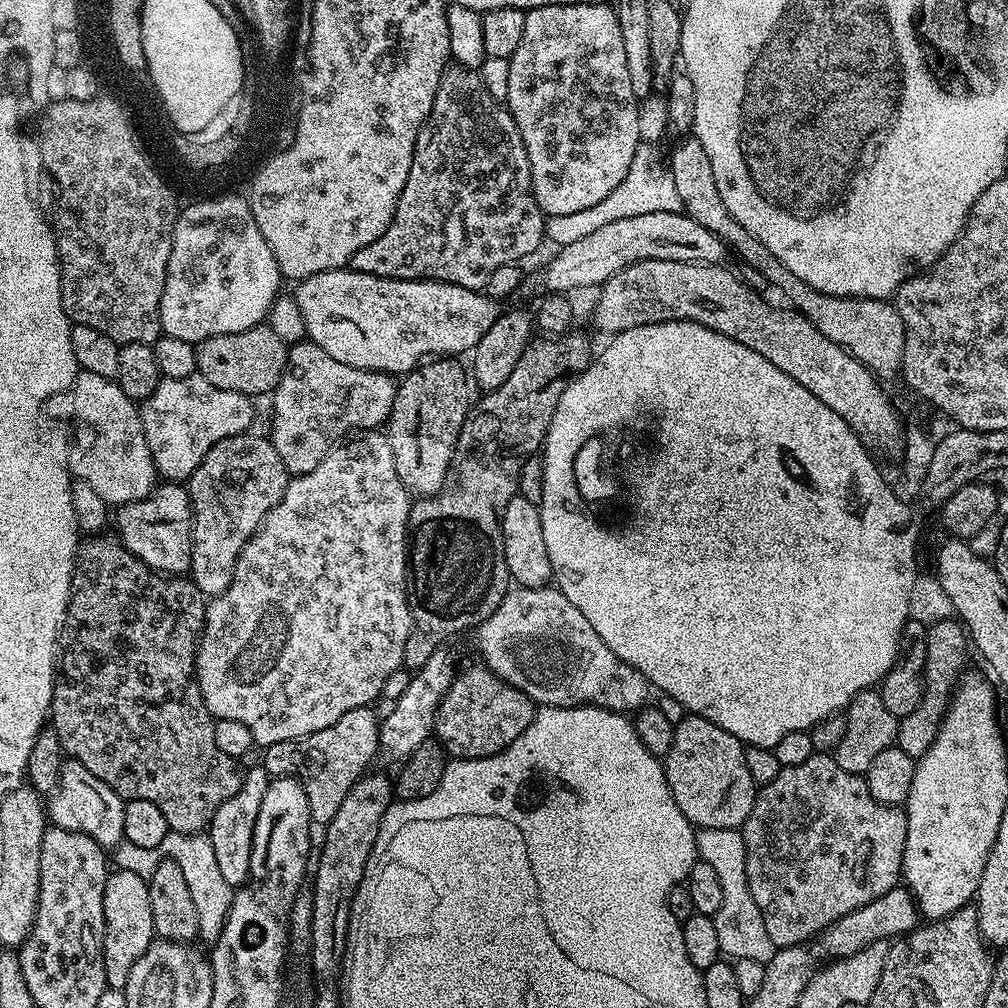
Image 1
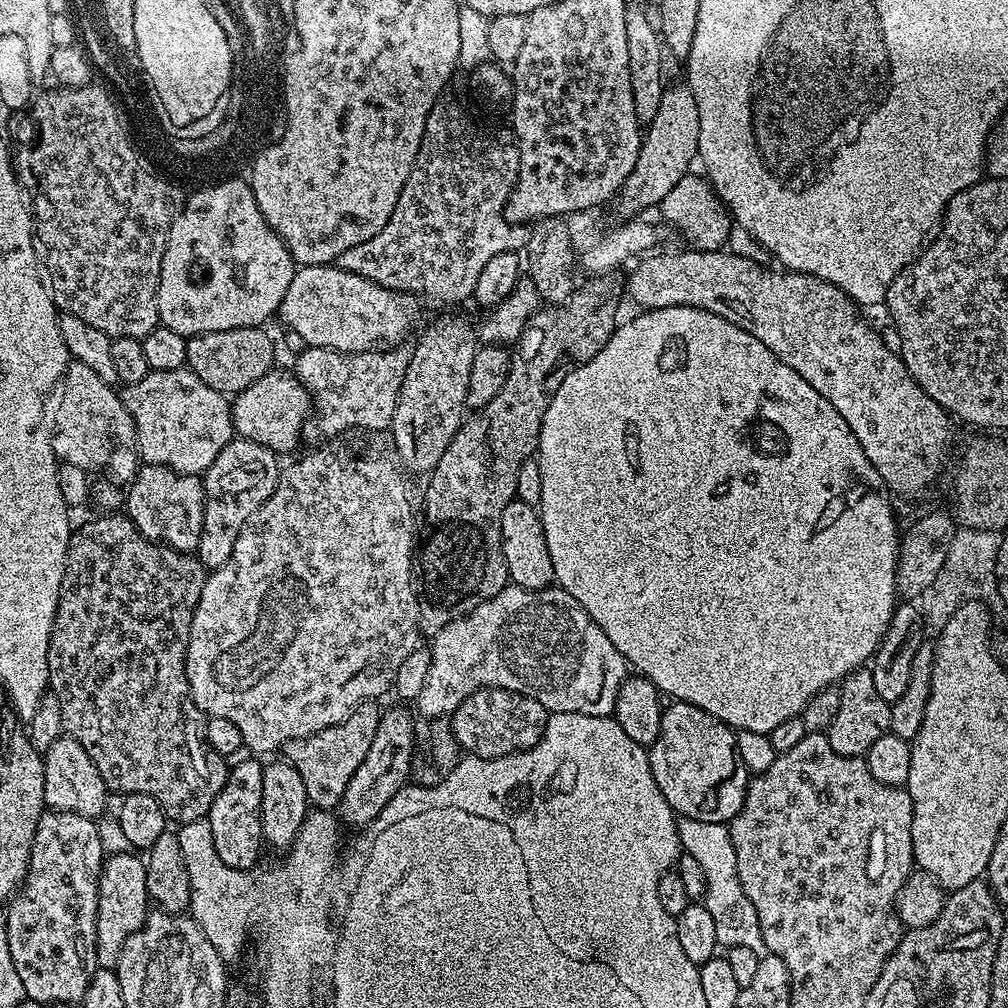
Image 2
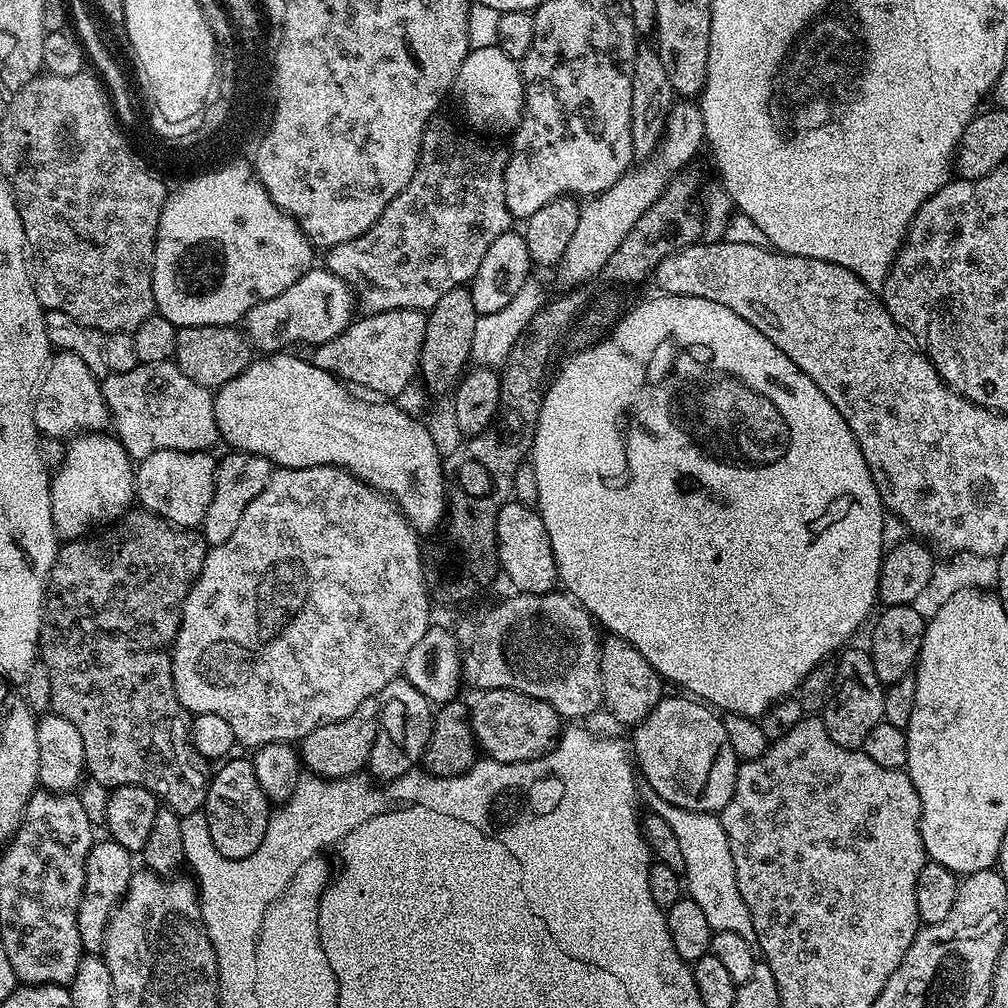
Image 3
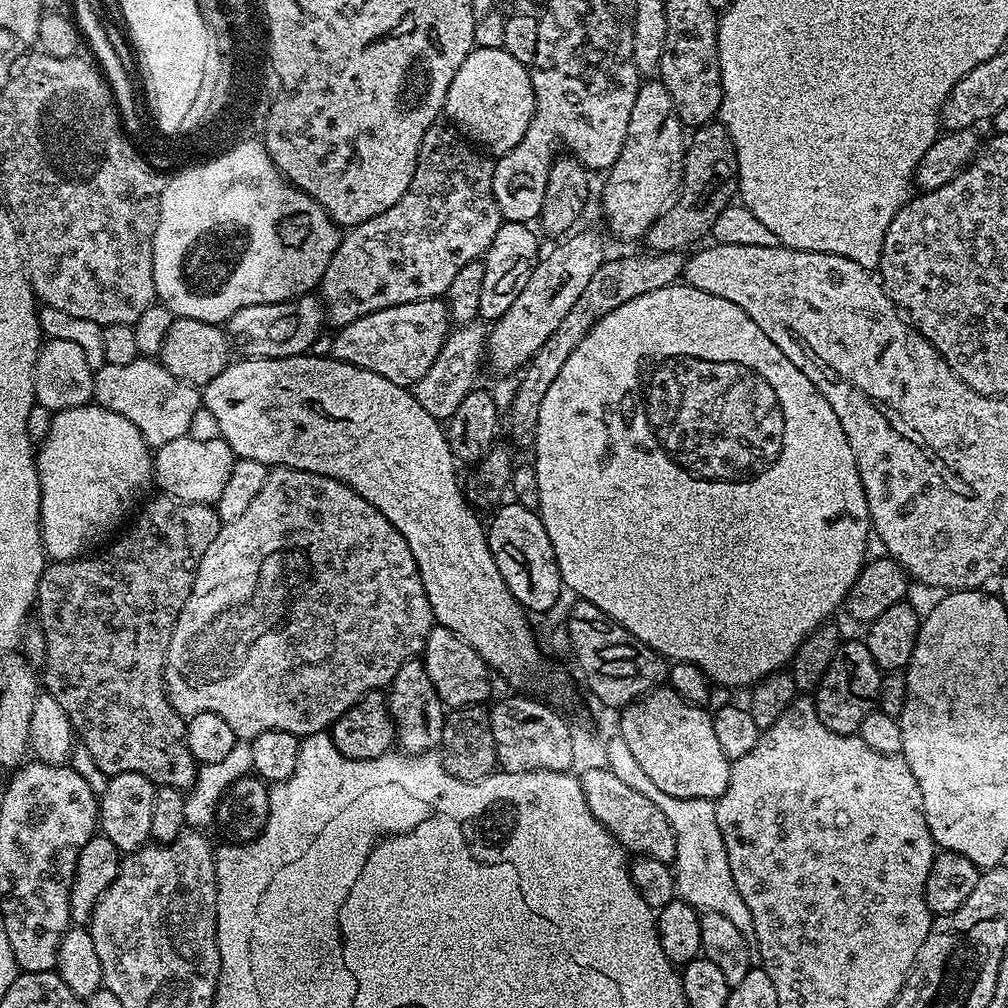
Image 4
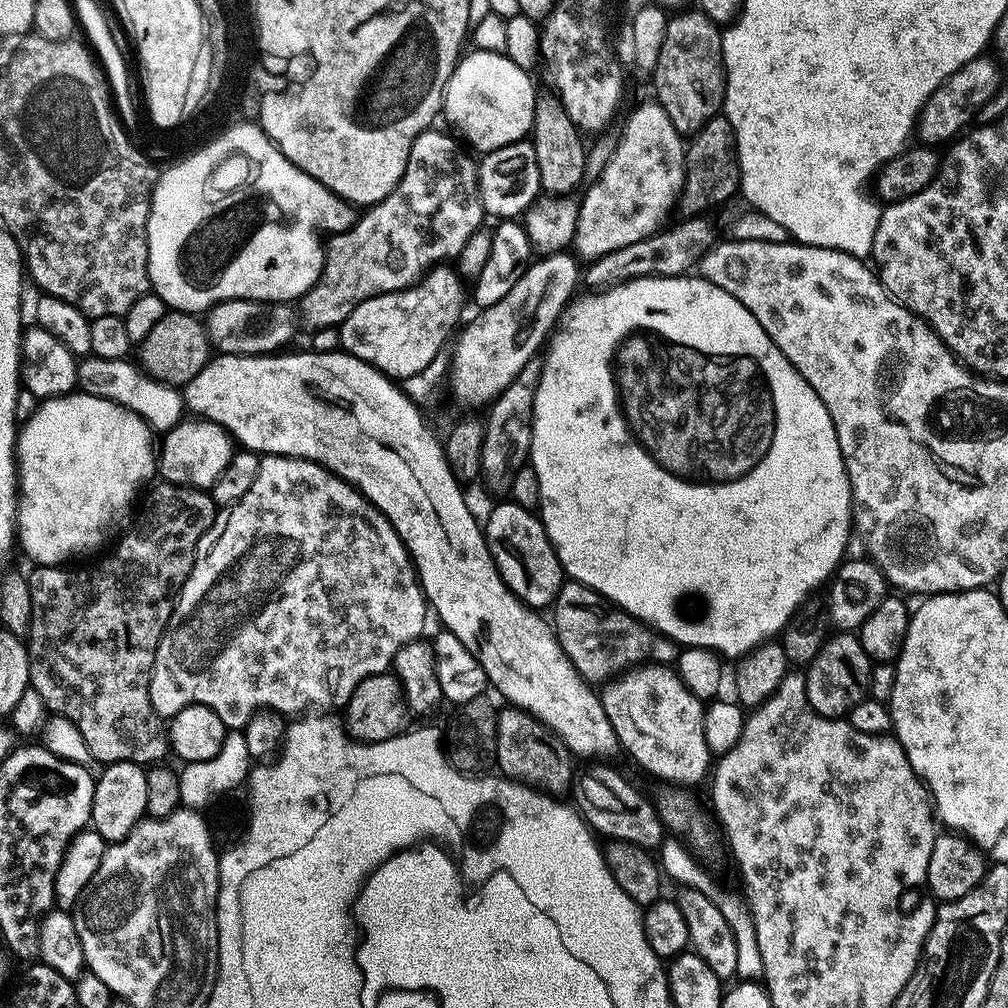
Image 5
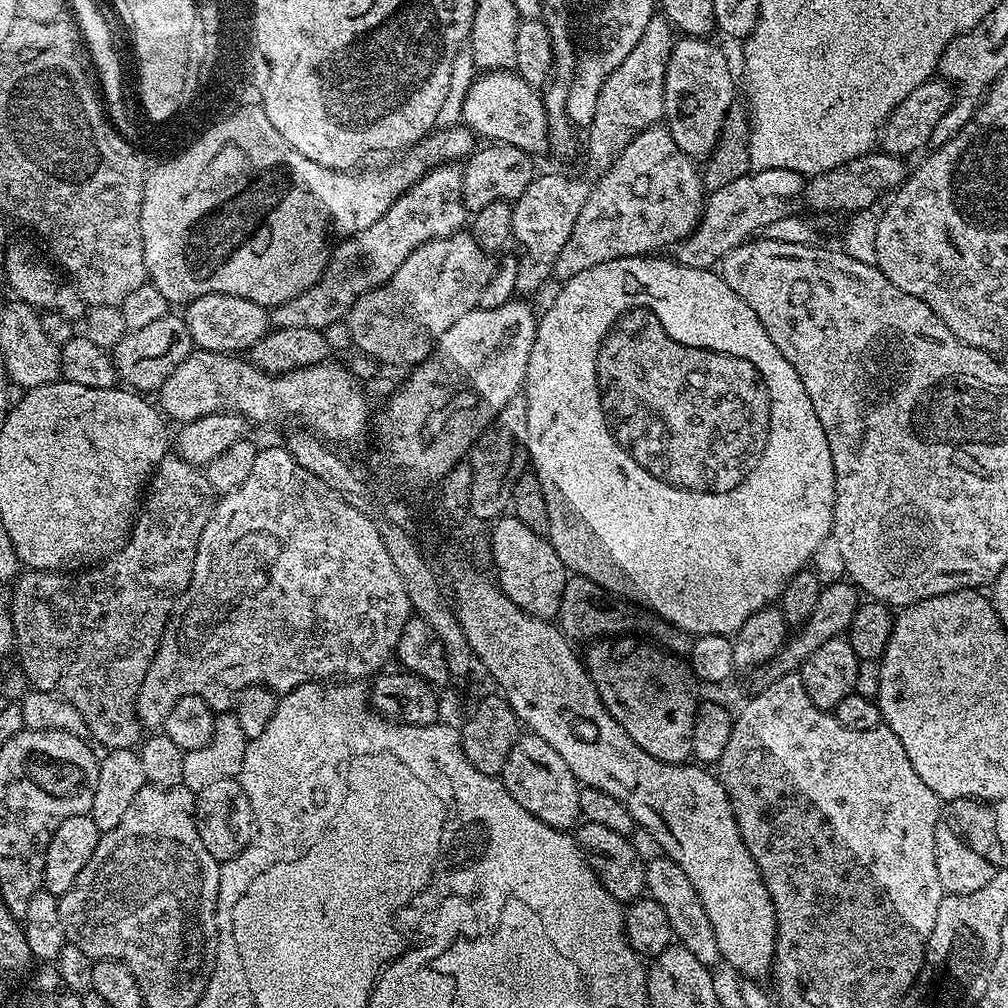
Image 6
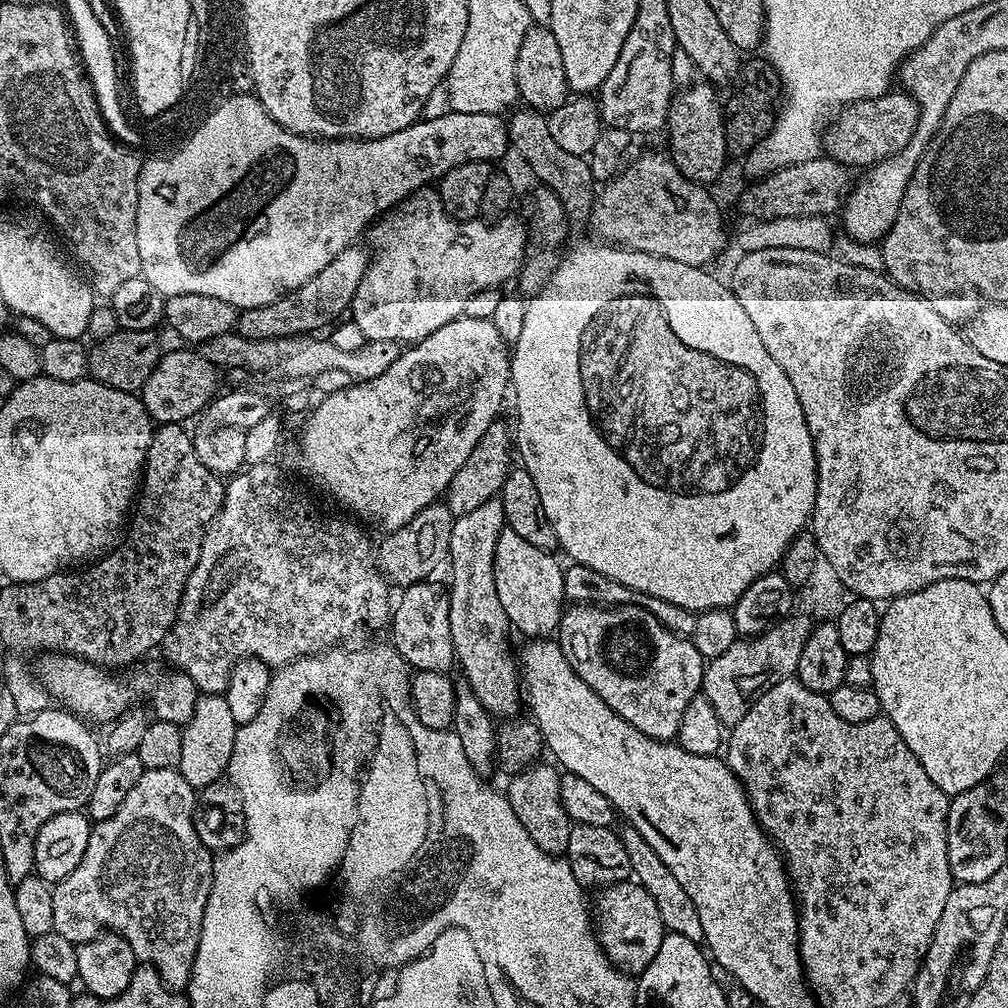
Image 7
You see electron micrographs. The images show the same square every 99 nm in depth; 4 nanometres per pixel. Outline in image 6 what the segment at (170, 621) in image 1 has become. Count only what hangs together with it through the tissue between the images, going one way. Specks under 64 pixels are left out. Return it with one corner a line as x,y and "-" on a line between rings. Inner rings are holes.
169,454
155,470
150,483
146,488
146,495
142,500
142,511
137,515
133,526
132,535
128,541
119,548
116,553
102,564
97,564
87,570
77,571
75,574
61,574
59,572
38,572
35,570
21,571
10,588
10,603
12,606
12,621
14,622
14,634
16,635
15,655
20,655
19,671
23,672
33,689
44,692
53,692
66,702
72,704
75,710
85,719
88,727
87,735
93,737
101,744
101,749
113,748
135,749
141,743
142,725
136,719
136,699
138,690
146,678
146,670
150,670
150,662
160,645
160,639
164,636
164,628
176,604
177,598
190,586
190,578
194,574
196,565
196,547
202,538
202,530
206,530
206,522
210,522
212,511
216,509
217,493
212,491
207,475
197,465
187,464
179,454

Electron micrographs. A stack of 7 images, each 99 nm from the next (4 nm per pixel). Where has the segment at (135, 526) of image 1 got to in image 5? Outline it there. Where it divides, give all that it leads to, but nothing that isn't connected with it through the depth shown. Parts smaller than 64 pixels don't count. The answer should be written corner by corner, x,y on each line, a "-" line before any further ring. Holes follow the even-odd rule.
184,418
163,433
162,443
158,448
158,472
167,483
208,490
218,474
226,470
233,451
234,441
220,424
199,418

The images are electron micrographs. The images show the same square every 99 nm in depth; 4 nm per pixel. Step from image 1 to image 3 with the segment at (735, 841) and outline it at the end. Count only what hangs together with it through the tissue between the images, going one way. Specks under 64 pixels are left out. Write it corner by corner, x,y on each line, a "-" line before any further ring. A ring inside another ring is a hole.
645,791
642,800
649,804
655,815
662,817
678,838
679,849
685,859
682,871
686,881
687,895
698,906
702,906
702,914
706,914
706,922
710,922
713,932
729,932
746,938
746,942
755,945
754,922
750,922
750,910
746,910
746,902
742,902
742,894
738,894
738,878
734,874
734,858
730,858
730,842
726,838
726,830
722,830
719,815
710,812
682,810
670,802
666,802
654,791

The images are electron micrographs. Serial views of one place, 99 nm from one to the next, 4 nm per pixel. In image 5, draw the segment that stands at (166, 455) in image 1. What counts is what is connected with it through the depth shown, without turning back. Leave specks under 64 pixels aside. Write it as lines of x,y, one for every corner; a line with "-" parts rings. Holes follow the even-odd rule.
94,355
83,357
76,365
76,382
79,391
88,392
98,398
106,398
110,402
118,402
134,414
138,414
152,427
153,433
168,432
175,424
179,424
185,415
184,398
179,387
162,384
160,381
147,376
143,368
131,359
115,360
114,358
98,358

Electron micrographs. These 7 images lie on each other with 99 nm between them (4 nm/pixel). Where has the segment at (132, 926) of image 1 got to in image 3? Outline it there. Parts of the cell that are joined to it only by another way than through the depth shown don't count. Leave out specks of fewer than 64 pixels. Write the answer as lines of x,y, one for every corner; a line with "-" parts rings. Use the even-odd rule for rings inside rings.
111,838
97,839
92,845
86,864
86,882
84,898
78,912
78,926
84,951
88,954
100,954
104,950
104,939
112,913
116,911
120,901
128,893
134,873
133,853
126,851
117,840

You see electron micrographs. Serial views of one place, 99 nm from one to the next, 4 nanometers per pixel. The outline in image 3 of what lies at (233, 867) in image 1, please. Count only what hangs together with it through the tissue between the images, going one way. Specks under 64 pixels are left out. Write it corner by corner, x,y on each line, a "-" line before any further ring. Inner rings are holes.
238,756
227,759
220,767
216,774
211,777
208,786
207,798
205,800
204,812
207,813
208,820
206,826
211,831
211,840
218,852
223,857
231,860
241,860
248,858
250,854
254,854
258,850
258,846
264,841
265,832
269,826
269,818
272,813
270,801
265,797
262,786
258,783
258,776
254,771
254,766
249,757
238,758

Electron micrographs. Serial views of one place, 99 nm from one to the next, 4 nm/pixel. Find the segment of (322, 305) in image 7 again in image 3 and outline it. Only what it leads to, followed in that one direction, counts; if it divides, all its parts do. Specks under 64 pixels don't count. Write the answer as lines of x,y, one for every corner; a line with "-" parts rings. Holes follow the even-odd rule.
433,118
424,131
420,143
420,160
414,178
386,206
370,230
350,242
327,249
326,267
352,289
357,301
369,313
389,312
395,308
431,310
450,290
465,287
474,277
490,242
513,227
514,217
508,213
504,193
504,170
508,165
505,149
490,148
486,144
470,144
448,120

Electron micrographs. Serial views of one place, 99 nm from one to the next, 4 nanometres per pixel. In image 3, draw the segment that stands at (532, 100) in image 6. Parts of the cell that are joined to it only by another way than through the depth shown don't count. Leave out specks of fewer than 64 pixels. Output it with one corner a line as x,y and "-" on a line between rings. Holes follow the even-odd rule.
496,45
472,48
469,51
453,80
452,94
453,97
456,96
467,122
472,127
484,132
511,133
515,131
521,114
524,112
524,81
519,65

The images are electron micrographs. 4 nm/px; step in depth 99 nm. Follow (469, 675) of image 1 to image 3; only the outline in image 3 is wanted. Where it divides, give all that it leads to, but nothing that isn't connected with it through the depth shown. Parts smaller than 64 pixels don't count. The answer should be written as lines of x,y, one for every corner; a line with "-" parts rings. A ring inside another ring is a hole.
490,688
479,693
480,696
470,708
472,733
483,755
503,764
530,762
542,758
556,747
562,731
562,718
546,702
530,698
518,690

